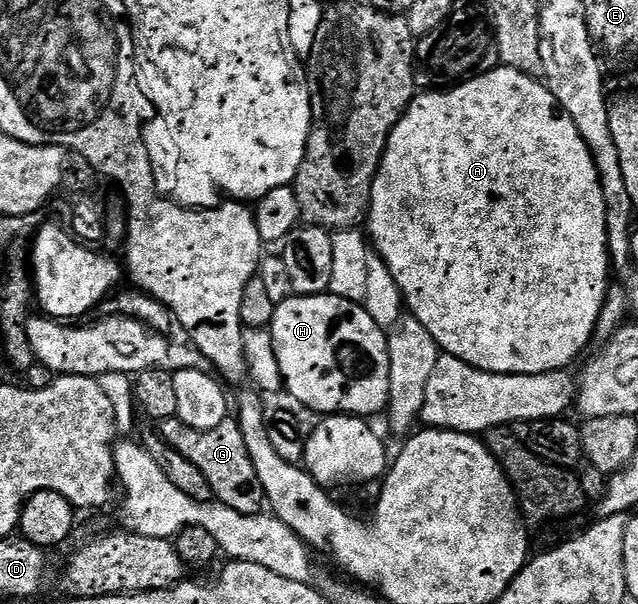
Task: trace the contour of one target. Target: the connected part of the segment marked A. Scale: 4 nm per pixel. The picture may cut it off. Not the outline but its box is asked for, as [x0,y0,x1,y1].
[366,66,610,376]

